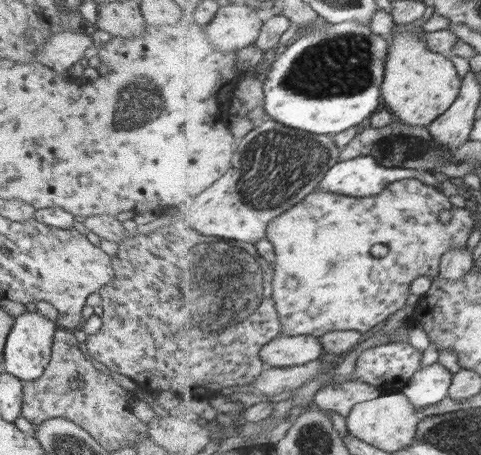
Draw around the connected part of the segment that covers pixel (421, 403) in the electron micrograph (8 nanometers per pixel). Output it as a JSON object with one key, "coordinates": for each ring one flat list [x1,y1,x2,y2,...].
{"coordinates":[[439,363,418,370,402,391,413,402,418,412,449,397,453,374]]}

